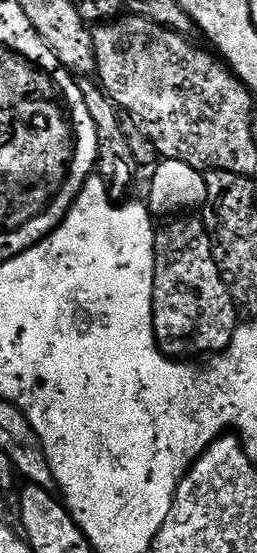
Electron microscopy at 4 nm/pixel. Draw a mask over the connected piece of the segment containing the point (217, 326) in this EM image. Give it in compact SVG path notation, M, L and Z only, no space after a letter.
M184 214L172 218L156 228L156 265L152 268L152 325L160 351L173 358L200 358L196 356L219 354L227 348L238 327L238 309L214 262L212 238L203 219L196 217L195 220L192 216L195 215Z

